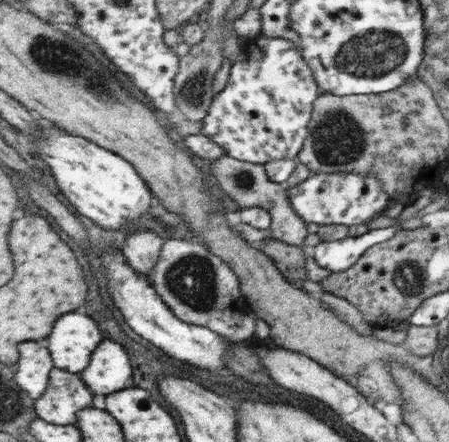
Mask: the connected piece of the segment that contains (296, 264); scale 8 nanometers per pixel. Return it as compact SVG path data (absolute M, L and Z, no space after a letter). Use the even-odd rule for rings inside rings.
M273 238L264 239L262 244L265 254L275 256L275 266L279 267L287 279L292 282L307 281L307 267L305 254L301 246L292 246L291 244L274 240Z

